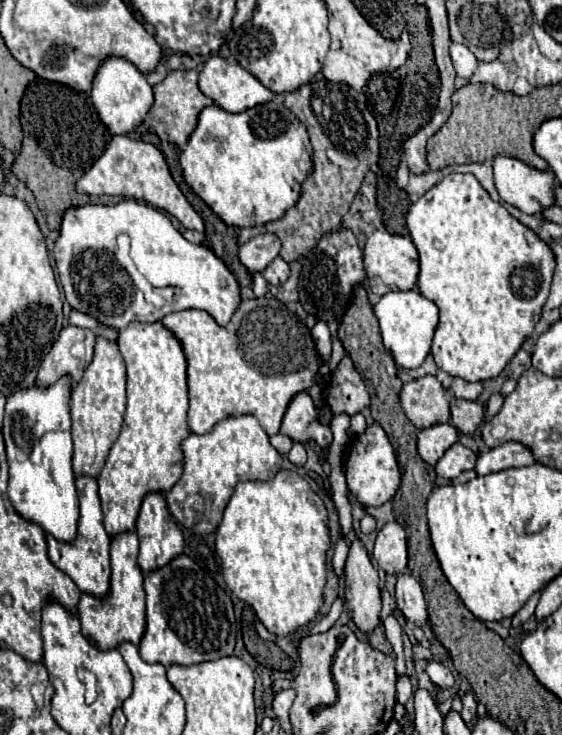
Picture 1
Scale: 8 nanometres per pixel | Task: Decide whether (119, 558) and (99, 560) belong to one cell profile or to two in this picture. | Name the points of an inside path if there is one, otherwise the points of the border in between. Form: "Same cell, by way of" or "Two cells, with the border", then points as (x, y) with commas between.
Two cells, with the border (81, 593), (91, 594), (98, 598), (108, 594), (111, 576), (111, 537)

